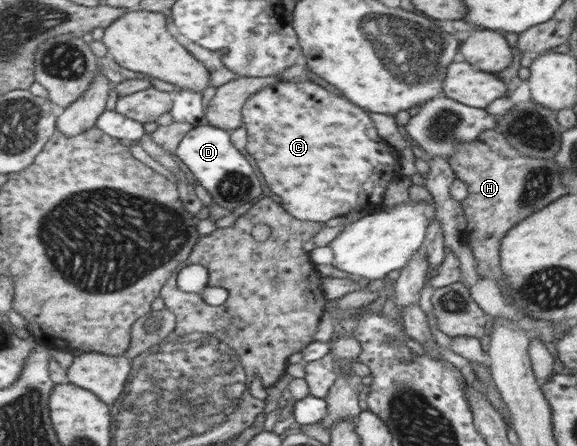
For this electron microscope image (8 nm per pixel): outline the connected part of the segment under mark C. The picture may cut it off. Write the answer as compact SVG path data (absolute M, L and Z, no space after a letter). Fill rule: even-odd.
M281 79L249 97L241 113L244 115L241 127L246 129L247 134L246 154L254 158L254 166L265 178L270 192L280 198L281 206L298 220L324 223L354 210L356 206L380 204L382 192L396 176L394 150L378 138L370 118L357 104L350 104L348 100L310 84L310 81ZM374 168L382 170L382 174L372 174Z

